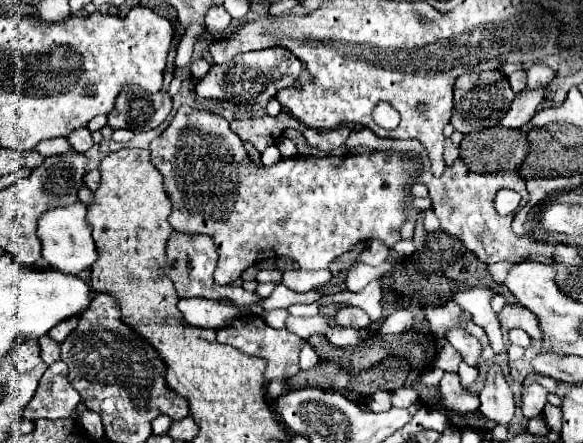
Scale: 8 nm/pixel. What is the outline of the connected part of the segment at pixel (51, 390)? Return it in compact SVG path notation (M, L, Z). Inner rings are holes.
M57 360L47 368L43 378L39 380L33 400L23 410L23 418L27 420L71 418L79 402L81 402L79 392L67 380L67 366L63 364L63 360Z

